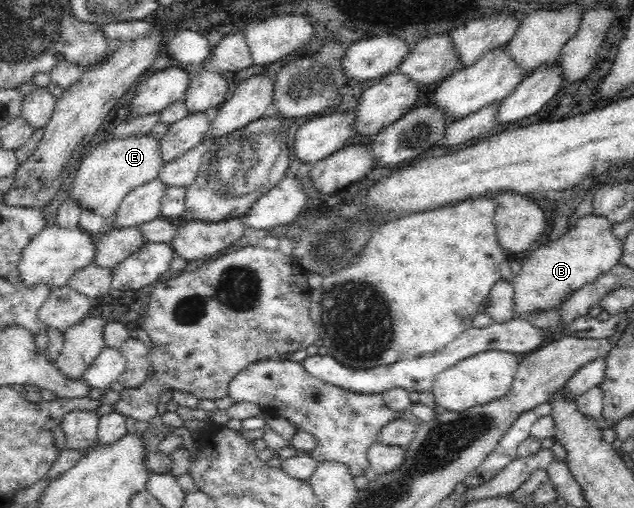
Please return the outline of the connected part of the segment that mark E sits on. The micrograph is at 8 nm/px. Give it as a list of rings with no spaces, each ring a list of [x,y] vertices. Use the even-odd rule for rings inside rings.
[[[149,133],[110,138],[86,152],[72,180],[69,198],[74,199],[81,210],[90,211],[102,218],[114,217],[122,199],[134,188],[154,180],[165,163],[159,140]]]

